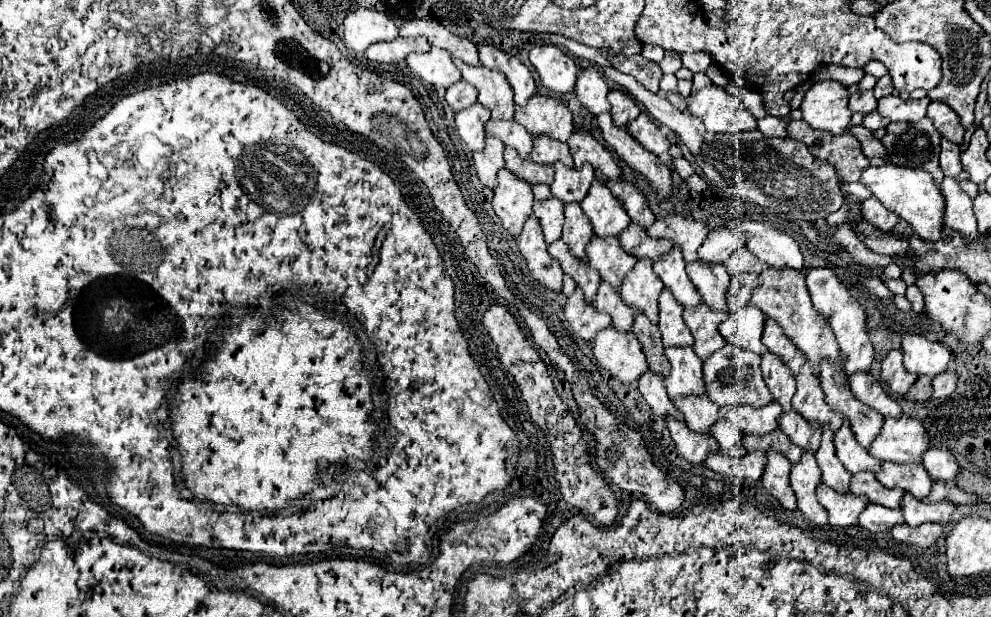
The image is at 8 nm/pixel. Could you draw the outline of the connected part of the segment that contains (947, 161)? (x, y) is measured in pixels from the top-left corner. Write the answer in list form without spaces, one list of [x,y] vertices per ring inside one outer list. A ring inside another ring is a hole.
[[[942,137],[942,151],[940,151],[940,169],[944,171],[944,175],[948,177],[958,177],[958,173],[962,171],[962,163],[960,163],[960,147],[948,139]]]

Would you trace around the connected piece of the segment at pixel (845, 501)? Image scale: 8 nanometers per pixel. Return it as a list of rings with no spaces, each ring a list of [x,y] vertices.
[[[824,483],[818,485],[816,493],[818,493],[818,501],[828,511],[830,525],[834,525],[834,527],[856,525],[858,515],[868,505],[868,499],[864,499],[864,495],[852,495],[852,493],[840,495],[840,493],[832,491],[830,487],[826,487]]]

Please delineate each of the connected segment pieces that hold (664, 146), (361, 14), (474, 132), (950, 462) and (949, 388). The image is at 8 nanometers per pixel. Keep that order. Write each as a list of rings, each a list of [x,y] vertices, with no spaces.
[[[642,111],[642,115],[638,115],[632,123],[628,123],[628,133],[640,141],[648,151],[666,157],[668,149],[670,149],[670,141],[664,137],[664,133],[658,129],[658,125],[652,123],[652,119]]]
[[[360,7],[344,19],[344,41],[356,53],[364,53],[372,43],[396,37],[398,29],[394,21],[374,7]]]
[[[474,103],[472,107],[466,107],[456,113],[456,127],[458,127],[460,139],[472,151],[484,149],[484,123],[488,119],[490,119],[488,109],[480,103]]]
[[[930,447],[924,453],[922,465],[936,481],[952,481],[960,471],[954,455],[948,449],[940,449],[940,447]]]
[[[954,369],[944,371],[944,375],[936,375],[936,379],[932,381],[934,397],[948,397],[956,389],[956,381],[958,381],[958,375]]]

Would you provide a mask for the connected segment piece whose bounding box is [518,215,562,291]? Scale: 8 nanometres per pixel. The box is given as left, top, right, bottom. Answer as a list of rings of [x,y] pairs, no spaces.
[[[530,215],[528,221],[524,223],[522,233],[518,235],[518,247],[522,255],[528,259],[528,267],[532,271],[532,277],[546,285],[552,291],[562,289],[562,271],[560,263],[548,255],[544,235],[540,231],[540,221]]]

